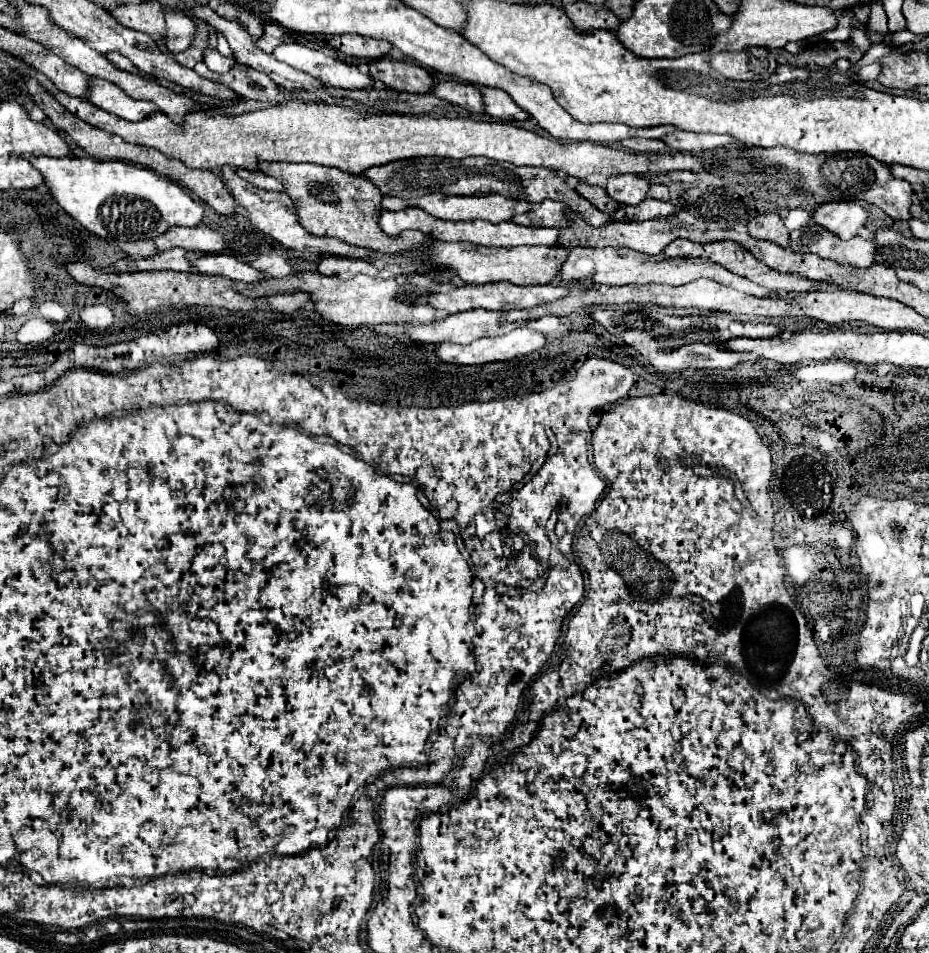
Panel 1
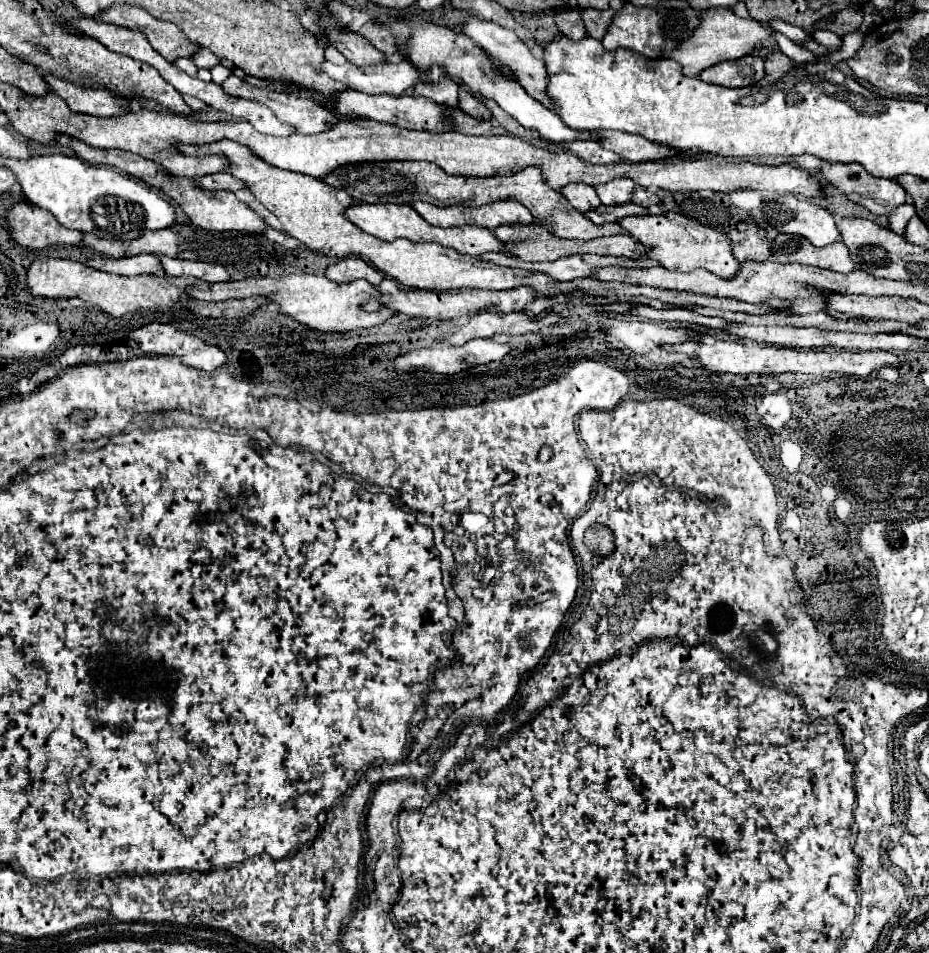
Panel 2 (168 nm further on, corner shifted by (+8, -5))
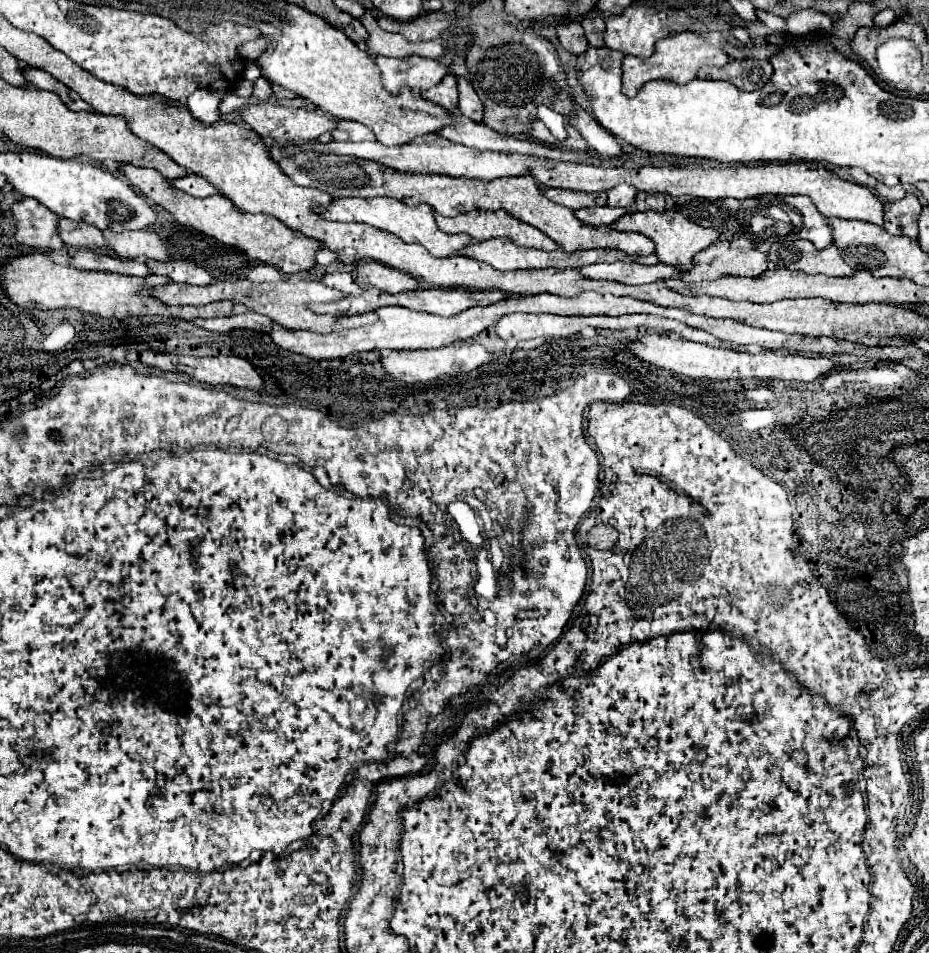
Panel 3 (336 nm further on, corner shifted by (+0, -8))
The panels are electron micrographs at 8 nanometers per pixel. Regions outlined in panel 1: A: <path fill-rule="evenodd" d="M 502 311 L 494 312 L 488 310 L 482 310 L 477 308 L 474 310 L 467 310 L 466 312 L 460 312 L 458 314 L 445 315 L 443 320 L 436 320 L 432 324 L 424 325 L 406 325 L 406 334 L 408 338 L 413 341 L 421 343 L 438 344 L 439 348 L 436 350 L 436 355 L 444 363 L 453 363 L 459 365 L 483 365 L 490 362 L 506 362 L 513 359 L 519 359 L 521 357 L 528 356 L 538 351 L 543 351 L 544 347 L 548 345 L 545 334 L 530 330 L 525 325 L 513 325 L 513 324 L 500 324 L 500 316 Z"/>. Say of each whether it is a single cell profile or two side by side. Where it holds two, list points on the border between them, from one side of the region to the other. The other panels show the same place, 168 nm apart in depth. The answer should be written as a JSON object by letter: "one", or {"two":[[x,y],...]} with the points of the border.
{"A":{"two":[[517,326],[507,333],[481,337],[465,344],[447,340],[439,345]]}}

